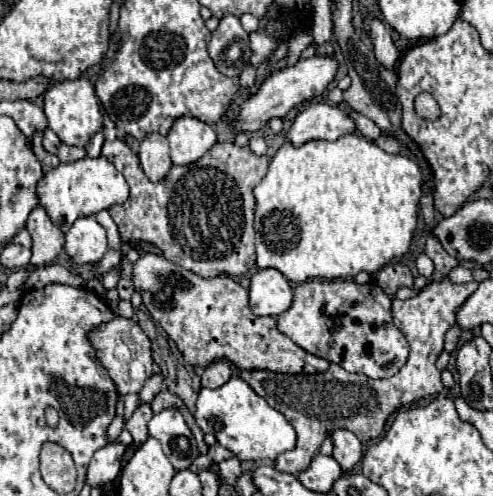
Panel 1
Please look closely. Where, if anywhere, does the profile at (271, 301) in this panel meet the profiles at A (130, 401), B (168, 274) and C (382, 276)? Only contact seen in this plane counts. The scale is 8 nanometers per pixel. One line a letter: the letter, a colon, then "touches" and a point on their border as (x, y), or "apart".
A: apart
B: touches (253, 311)
C: apart

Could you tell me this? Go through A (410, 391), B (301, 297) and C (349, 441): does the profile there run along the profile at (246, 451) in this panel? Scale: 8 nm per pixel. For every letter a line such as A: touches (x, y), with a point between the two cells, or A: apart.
A: touches (277, 410)
B: apart
C: apart

